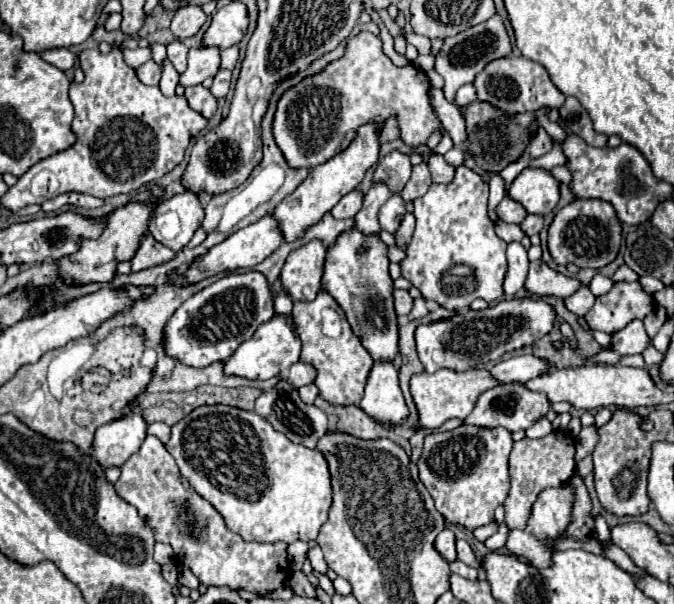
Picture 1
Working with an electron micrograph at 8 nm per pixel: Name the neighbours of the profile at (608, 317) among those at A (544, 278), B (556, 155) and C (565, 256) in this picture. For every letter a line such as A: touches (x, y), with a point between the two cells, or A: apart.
A: apart
B: apart
C: apart

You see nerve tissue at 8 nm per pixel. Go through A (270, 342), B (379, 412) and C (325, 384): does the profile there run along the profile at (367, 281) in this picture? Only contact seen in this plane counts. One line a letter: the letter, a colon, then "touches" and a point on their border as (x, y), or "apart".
A: apart
B: touches (384, 360)
C: touches (348, 323)

